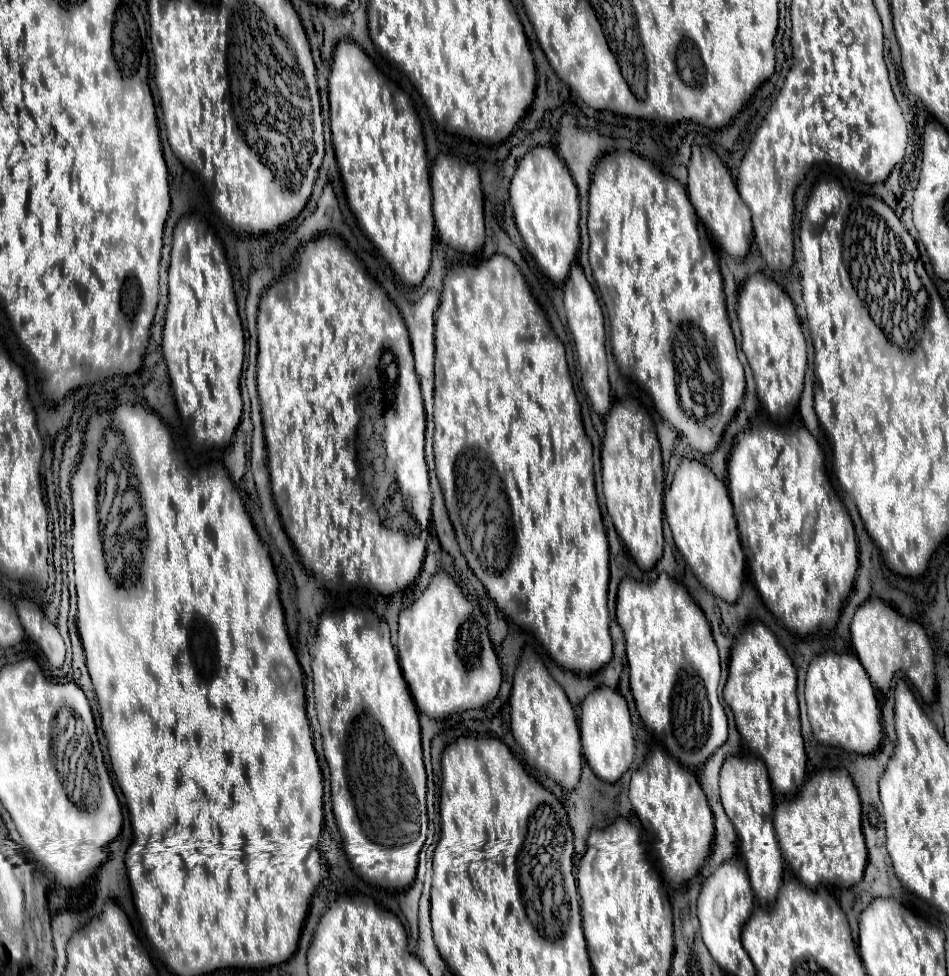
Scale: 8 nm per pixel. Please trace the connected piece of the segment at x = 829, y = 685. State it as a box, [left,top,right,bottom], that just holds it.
[806,654,882,752]

